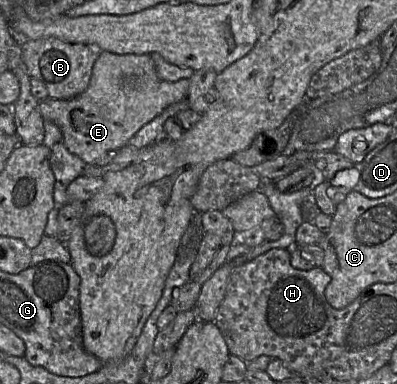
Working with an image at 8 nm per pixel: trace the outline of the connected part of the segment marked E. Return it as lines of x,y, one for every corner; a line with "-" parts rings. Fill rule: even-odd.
102,51
83,93
68,100
47,98
40,101
38,107
44,121
51,121
60,128
68,151
86,164
94,164
109,152
126,146
144,125
167,107
187,99
188,88
189,79
176,82
160,80
149,54

